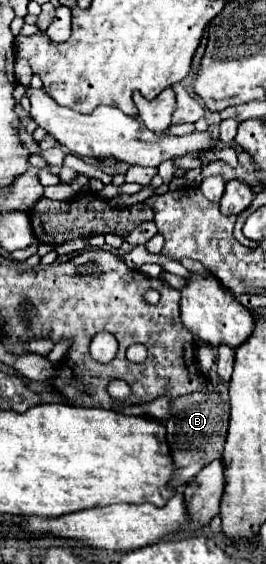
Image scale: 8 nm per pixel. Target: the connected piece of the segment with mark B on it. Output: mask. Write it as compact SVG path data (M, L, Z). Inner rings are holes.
M202 389L190 395L182 395L178 399L170 399L170 415L166 419L166 427L168 427L170 451L176 463L176 475L172 479L172 487L186 485L200 473L202 467L222 457L228 421L230 421L230 405L218 391Z

